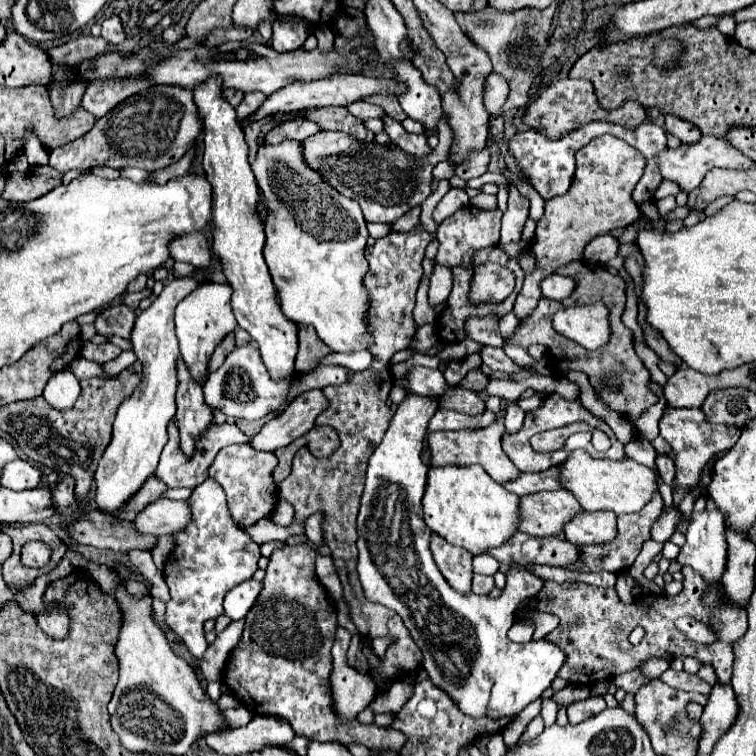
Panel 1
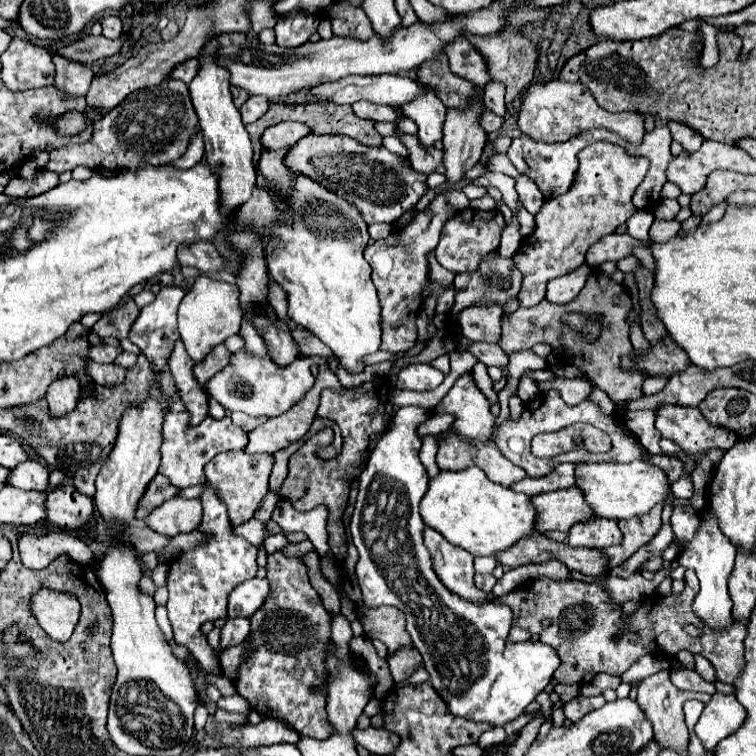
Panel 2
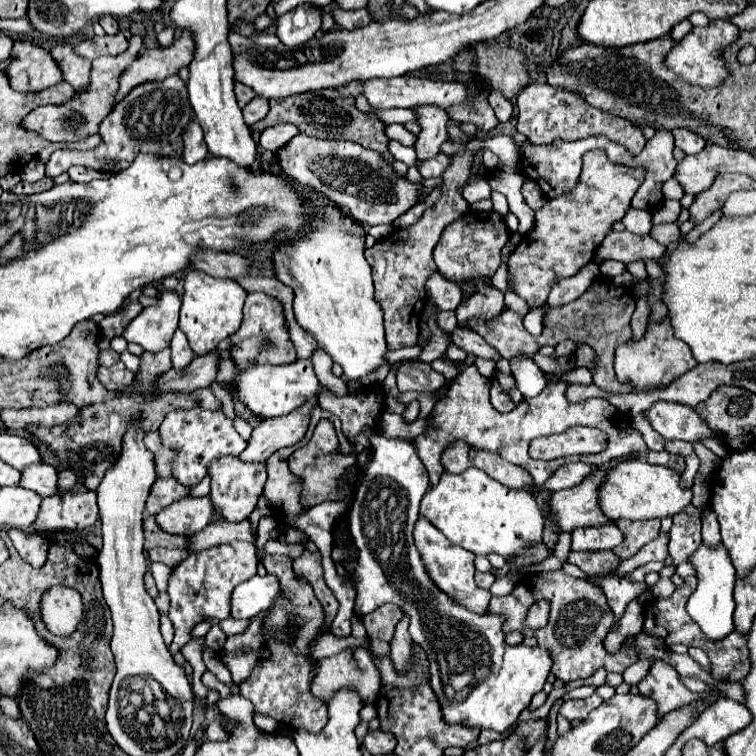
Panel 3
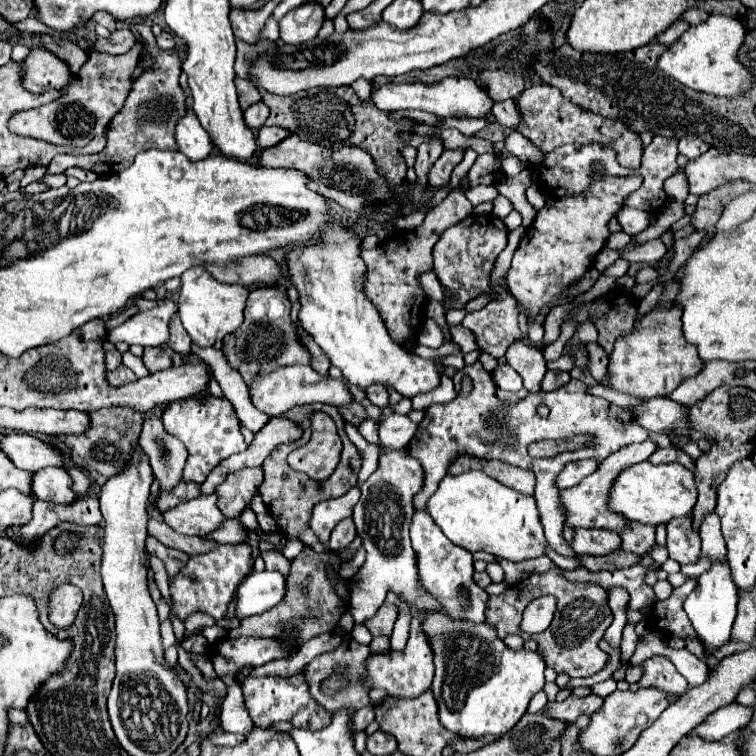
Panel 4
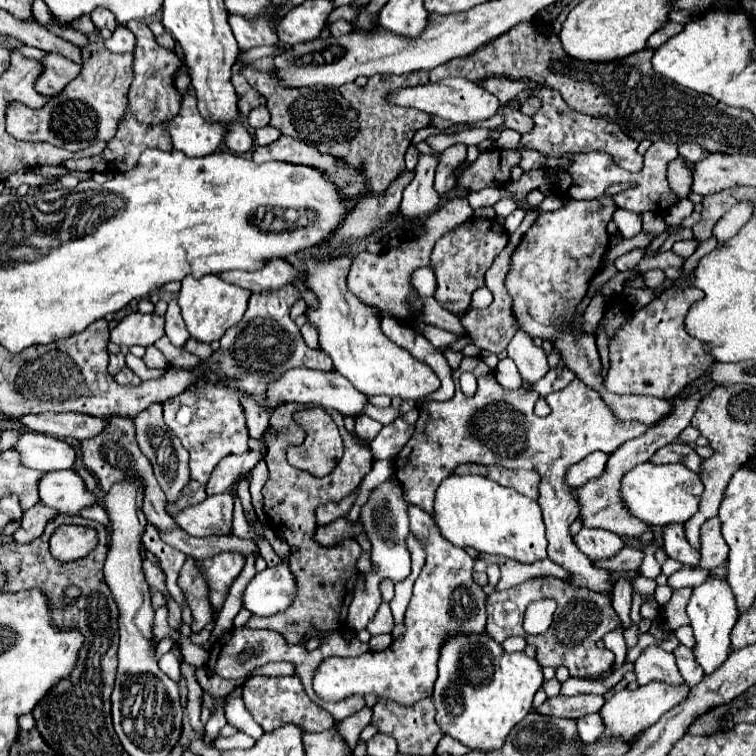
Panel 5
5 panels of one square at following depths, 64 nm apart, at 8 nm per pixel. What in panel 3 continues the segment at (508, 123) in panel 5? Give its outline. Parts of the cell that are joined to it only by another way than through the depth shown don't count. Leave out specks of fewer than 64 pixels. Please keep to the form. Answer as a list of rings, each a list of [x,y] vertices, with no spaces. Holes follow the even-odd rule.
[[[490,92],[488,104],[492,106],[492,110],[496,112],[496,118],[498,118],[500,122],[508,122],[508,120],[512,118],[514,106],[512,106],[510,100],[506,100],[504,96],[500,96],[500,92]]]

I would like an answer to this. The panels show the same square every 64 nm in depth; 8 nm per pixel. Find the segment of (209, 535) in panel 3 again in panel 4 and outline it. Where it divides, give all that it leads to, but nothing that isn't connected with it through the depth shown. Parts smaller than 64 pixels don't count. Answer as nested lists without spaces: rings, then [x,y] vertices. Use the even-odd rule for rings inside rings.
[[[228,520],[224,522],[224,528],[218,528],[212,534],[212,540],[220,544],[236,544],[236,542],[246,542],[246,536],[242,532],[242,524],[238,520]]]

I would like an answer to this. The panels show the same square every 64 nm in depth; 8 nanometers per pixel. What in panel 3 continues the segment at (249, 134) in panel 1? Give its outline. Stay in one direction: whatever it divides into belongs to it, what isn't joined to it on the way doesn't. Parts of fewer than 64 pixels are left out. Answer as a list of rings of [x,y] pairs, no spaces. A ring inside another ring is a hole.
[[[324,90],[324,92],[304,92],[304,94],[296,94],[296,96],[288,96],[284,100],[270,100],[270,112],[266,116],[266,120],[262,120],[260,124],[256,124],[256,130],[264,130],[266,126],[274,126],[274,124],[294,124],[298,126],[300,134],[306,136],[314,136],[314,138],[322,138],[322,140],[350,140],[356,142],[364,148],[372,148],[376,150],[386,162],[390,162],[394,166],[394,172],[398,176],[406,176],[408,168],[404,166],[404,162],[398,162],[390,150],[388,150],[388,142],[390,138],[386,138],[386,124],[382,120],[378,120],[374,114],[364,114],[356,108],[356,102],[350,98],[344,98],[338,94],[338,90]]]

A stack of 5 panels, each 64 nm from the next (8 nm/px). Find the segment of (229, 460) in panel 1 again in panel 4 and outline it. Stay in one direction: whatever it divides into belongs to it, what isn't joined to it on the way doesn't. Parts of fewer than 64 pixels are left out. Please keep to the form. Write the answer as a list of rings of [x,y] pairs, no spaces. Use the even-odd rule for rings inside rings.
[[[244,468],[240,472],[234,472],[232,476],[228,476],[228,480],[224,484],[220,484],[216,494],[220,496],[220,500],[222,500],[220,508],[224,508],[224,512],[228,512],[228,518],[238,516],[242,512],[242,508],[246,504],[250,504],[254,492],[258,490],[262,480],[264,480],[262,468]]]

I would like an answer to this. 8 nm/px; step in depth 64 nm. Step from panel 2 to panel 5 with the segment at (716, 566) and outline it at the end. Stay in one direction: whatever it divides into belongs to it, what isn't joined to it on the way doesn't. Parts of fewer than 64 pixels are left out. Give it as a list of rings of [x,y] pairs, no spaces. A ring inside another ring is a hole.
[[[710,576],[702,586],[698,586],[692,592],[686,610],[690,616],[690,624],[694,628],[694,640],[696,640],[692,652],[696,656],[696,662],[702,666],[704,676],[710,676],[714,670],[718,670],[726,662],[728,654],[732,652],[730,632],[738,620],[738,612],[736,612],[736,600],[732,600],[732,590],[728,588],[728,582],[716,576]]]

